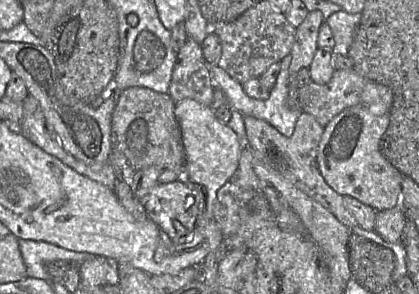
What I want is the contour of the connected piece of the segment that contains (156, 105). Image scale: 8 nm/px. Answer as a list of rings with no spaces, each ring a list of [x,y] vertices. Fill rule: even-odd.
[[[129,87],[118,94],[112,116],[112,149],[125,155],[136,171],[150,166],[171,169],[184,176],[185,151],[179,123],[175,117],[175,102],[167,93],[146,87]]]

